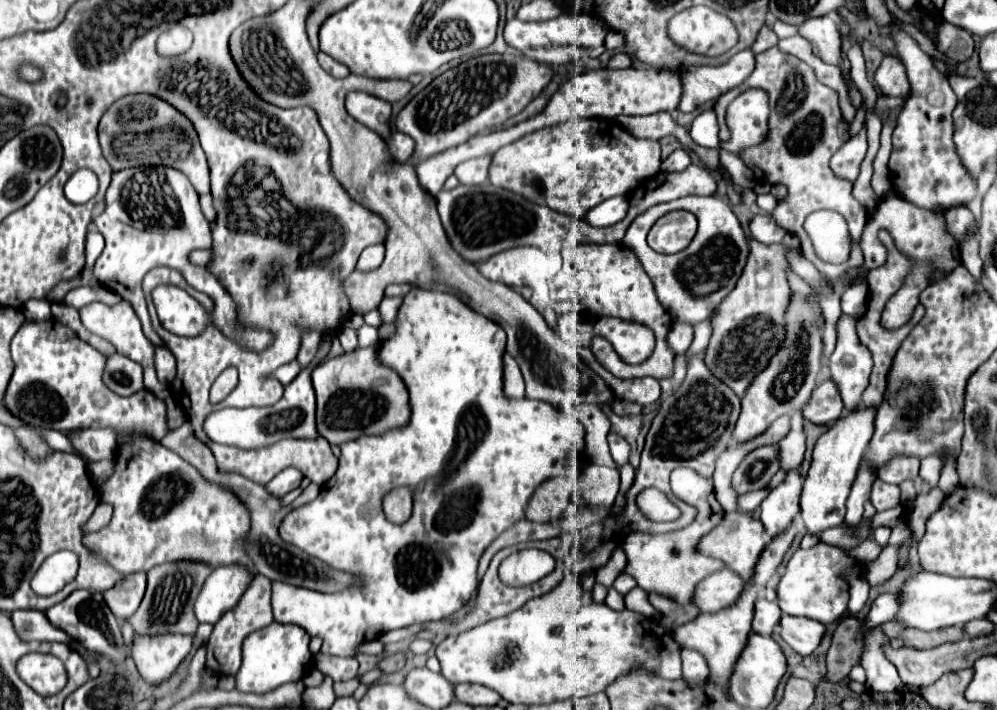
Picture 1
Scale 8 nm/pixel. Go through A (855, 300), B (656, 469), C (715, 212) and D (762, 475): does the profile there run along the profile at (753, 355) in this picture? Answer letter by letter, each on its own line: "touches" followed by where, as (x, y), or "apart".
A: apart
B: touches (718, 379)
C: touches (736, 282)
D: apart

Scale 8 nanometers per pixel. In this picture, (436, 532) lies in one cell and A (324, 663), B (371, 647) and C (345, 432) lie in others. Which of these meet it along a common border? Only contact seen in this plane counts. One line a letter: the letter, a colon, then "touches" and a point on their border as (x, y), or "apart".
A: touches (336, 655)
B: touches (361, 643)
C: touches (407, 401)

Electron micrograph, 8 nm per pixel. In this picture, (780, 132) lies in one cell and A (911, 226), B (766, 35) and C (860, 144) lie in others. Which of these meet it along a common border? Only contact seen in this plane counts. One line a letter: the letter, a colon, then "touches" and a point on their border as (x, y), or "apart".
A: touches (861, 250)
B: touches (765, 50)
C: touches (832, 169)

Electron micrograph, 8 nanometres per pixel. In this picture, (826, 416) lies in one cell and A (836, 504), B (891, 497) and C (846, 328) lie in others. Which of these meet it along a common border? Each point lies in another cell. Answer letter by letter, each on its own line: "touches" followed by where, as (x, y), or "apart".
A: touches (837, 419)
B: apart
C: touches (838, 393)

